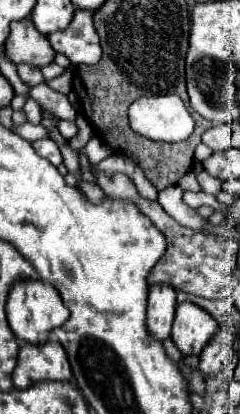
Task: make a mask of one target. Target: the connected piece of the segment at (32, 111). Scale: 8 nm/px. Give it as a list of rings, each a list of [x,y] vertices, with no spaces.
[[[28,100],[26,106],[24,106],[24,112],[26,112],[26,118],[30,124],[40,124],[42,122],[42,108],[36,104],[36,100]]]

